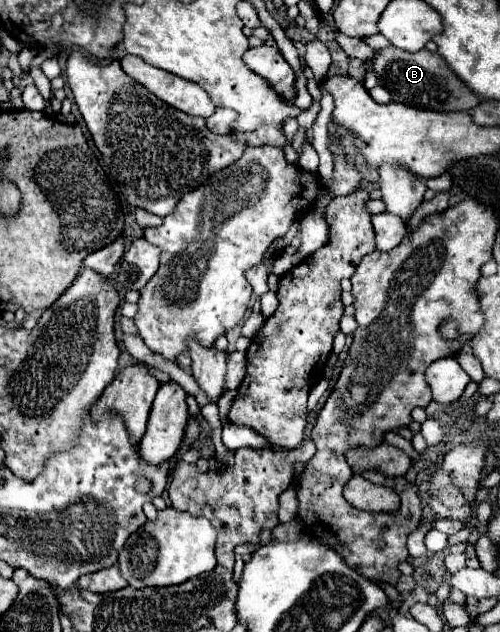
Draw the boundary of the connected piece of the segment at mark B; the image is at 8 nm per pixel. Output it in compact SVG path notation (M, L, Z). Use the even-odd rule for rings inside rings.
M398 47L378 49L372 57L372 69L378 75L378 83L390 91L396 103L404 103L414 109L426 111L468 111L480 103L476 95L472 95L466 85L446 67L444 59L438 53L422 49L418 53L408 53Z

